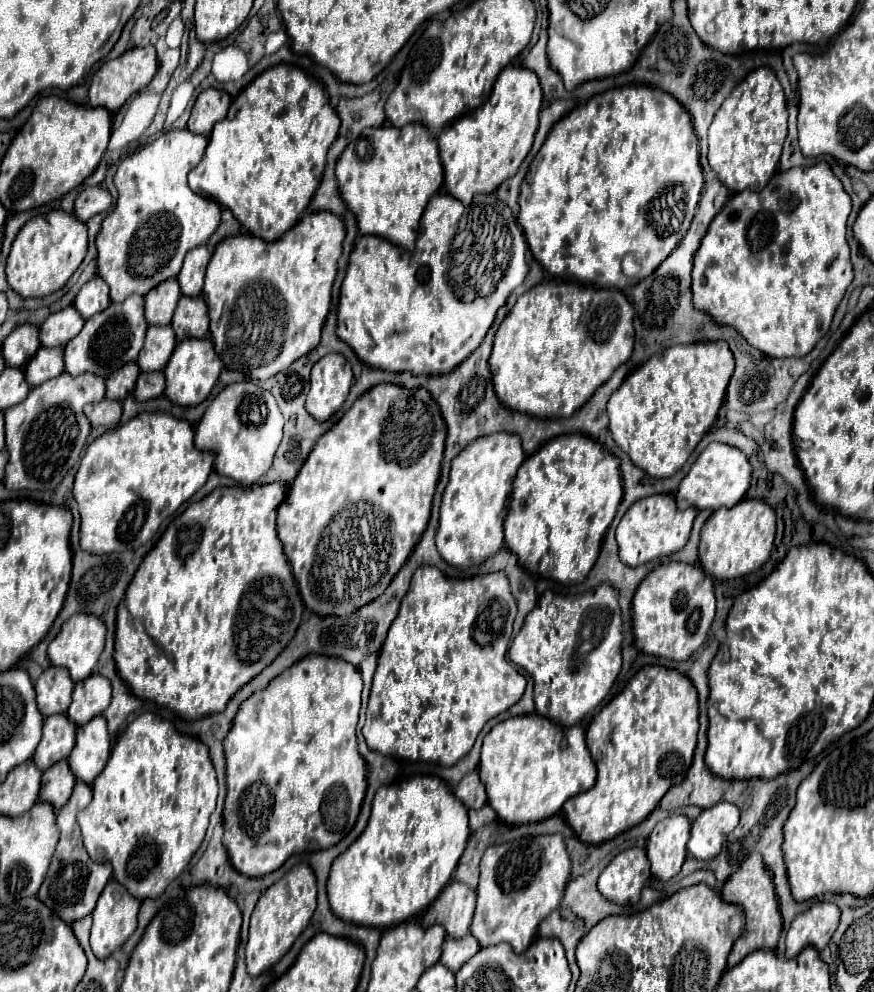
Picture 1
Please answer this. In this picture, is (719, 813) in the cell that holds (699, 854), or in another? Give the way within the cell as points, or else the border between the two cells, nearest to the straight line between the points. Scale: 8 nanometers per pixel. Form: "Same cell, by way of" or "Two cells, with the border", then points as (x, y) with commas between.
Same cell, by way of (701, 849)

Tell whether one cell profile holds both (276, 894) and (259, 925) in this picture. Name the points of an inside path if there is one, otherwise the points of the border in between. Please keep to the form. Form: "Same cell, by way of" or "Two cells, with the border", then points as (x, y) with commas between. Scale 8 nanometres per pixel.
Same cell, by way of (270, 896), (262, 912), (261, 925)

